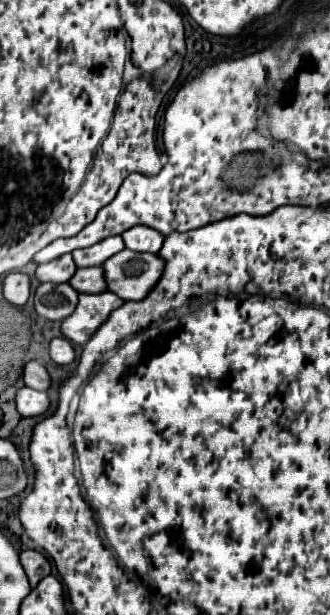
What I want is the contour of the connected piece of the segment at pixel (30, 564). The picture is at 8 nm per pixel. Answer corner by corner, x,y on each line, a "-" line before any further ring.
35,550
21,552
21,564
25,568
25,574
29,578
31,588
35,588
51,572
49,560
41,552
35,552

